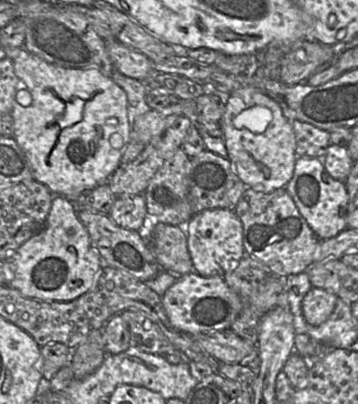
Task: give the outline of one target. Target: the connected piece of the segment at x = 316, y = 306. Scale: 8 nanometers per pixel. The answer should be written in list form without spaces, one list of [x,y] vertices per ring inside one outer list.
[[[313,288],[302,300],[302,314],[306,322],[312,326],[323,324],[332,314],[338,297],[324,289]]]

